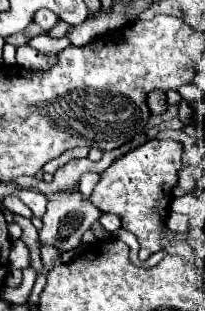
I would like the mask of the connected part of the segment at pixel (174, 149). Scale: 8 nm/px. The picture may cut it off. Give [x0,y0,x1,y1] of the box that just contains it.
[91,140,181,260]

